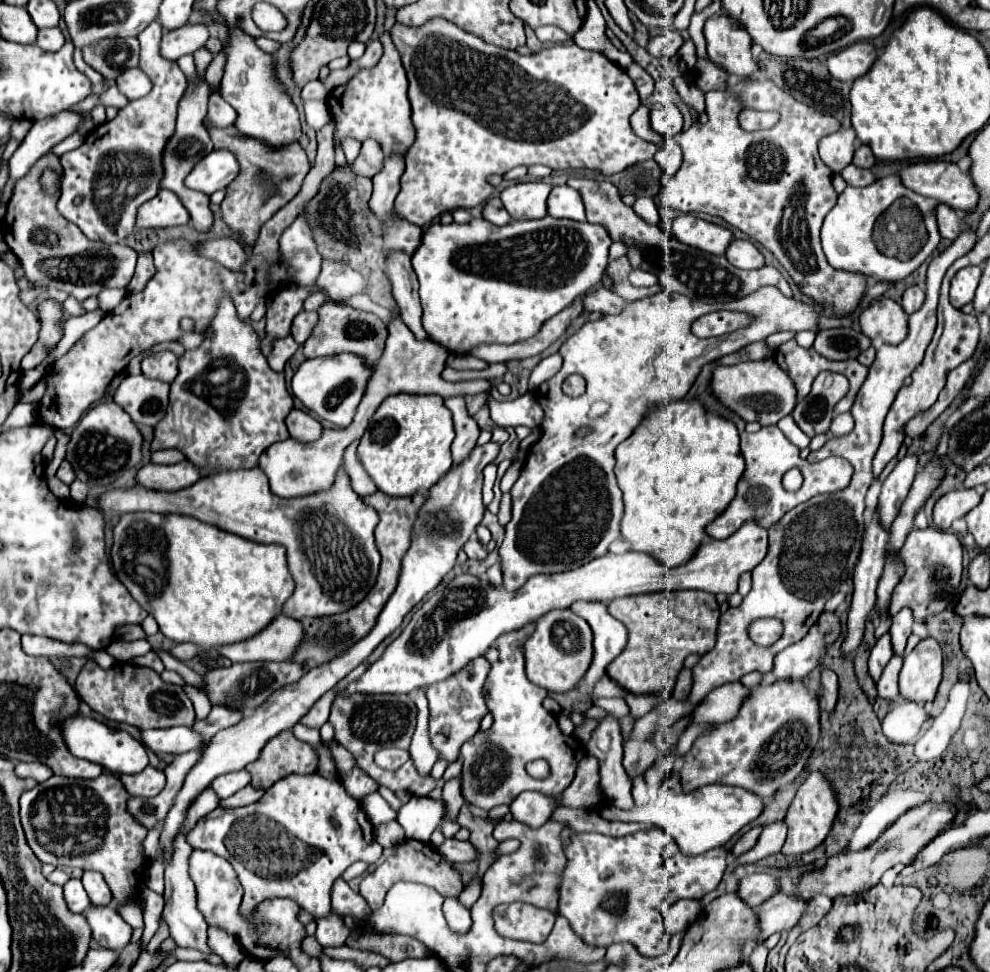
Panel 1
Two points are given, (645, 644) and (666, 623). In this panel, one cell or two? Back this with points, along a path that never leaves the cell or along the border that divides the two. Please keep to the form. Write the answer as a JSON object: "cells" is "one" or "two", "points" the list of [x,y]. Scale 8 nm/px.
{"cells":"one","points":[[652,629]]}

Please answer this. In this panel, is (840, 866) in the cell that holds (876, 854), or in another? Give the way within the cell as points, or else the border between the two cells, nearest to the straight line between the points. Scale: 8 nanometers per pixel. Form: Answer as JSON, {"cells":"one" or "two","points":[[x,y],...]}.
{"cells":"one","points":[[858,860]]}

